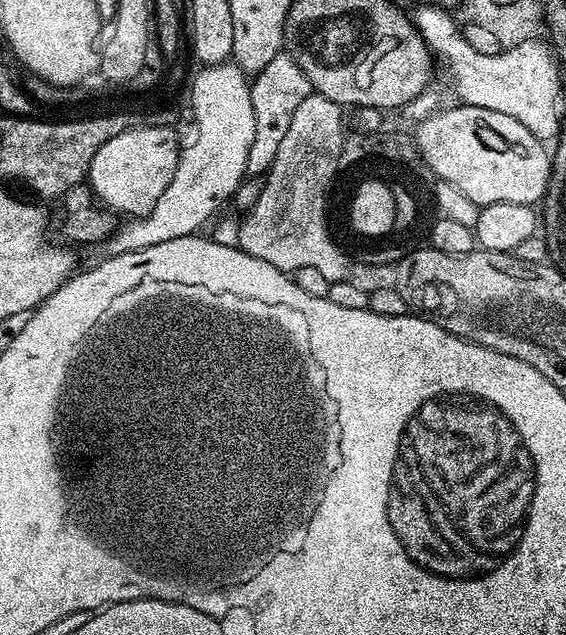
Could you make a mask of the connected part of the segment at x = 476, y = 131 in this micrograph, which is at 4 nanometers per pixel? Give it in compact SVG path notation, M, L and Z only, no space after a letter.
M456 103L453 109L441 108L427 120L415 126L414 142L426 163L433 169L439 180L454 183L466 199L474 199L481 207L490 203L522 203L535 206L548 190L548 174L550 172L550 153L545 142L539 141L518 119L510 119L510 115L502 115L498 111L483 109L477 105Z

